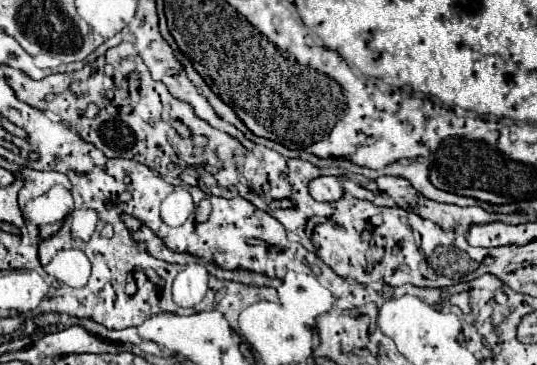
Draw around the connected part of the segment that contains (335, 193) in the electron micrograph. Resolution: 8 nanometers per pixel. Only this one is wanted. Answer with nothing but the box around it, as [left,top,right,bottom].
[309,176,343,202]

